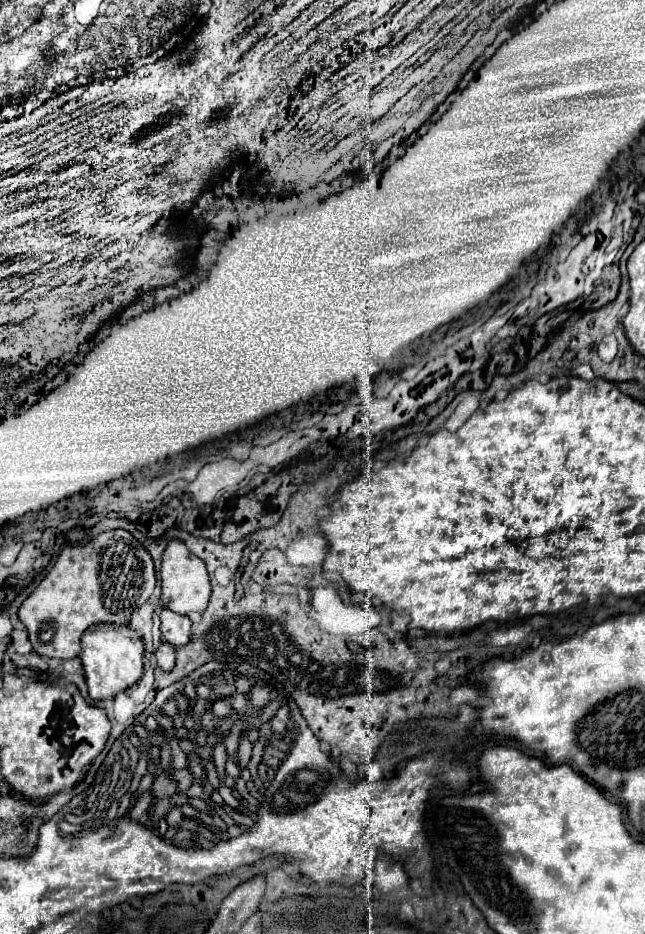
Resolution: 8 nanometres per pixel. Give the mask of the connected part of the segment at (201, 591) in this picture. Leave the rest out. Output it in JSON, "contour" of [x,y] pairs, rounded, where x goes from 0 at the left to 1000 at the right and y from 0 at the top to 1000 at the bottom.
{"contour":[[[267,577],[251,592],[251,648],[279,658],[291,658],[298,654],[313,656],[322,648],[326,633],[329,631],[316,601],[301,596],[301,592],[295,592],[282,579]]]}

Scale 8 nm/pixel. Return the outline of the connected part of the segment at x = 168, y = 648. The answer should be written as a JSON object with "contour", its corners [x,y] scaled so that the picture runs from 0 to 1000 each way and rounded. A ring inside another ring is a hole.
{"contour":[[[251,686],[242,695],[245,714],[254,718],[264,718],[270,714],[270,703],[273,703],[273,695],[267,691],[257,691],[257,686]]]}

